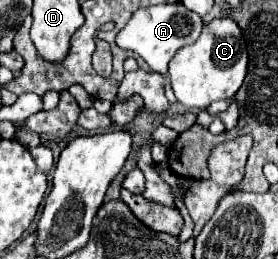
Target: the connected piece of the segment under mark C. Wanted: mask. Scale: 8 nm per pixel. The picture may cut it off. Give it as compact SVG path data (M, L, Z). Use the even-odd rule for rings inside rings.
M231 18L205 24L199 40L183 46L169 62L169 80L177 100L189 110L205 110L215 100L233 100L247 74L247 48L239 26Z

